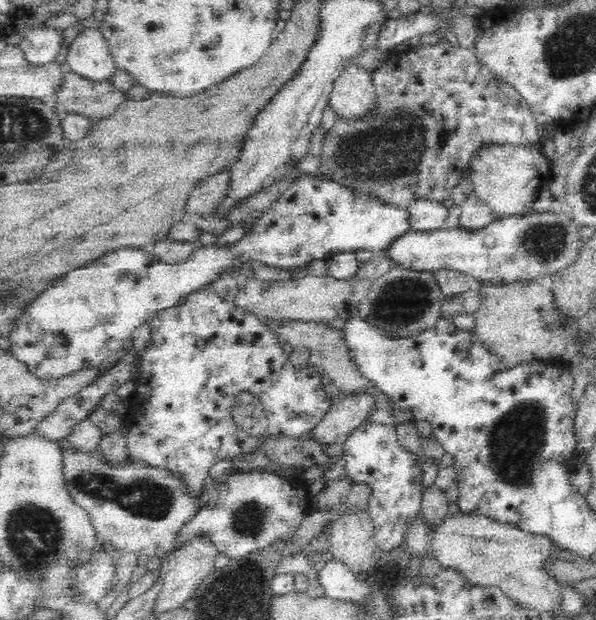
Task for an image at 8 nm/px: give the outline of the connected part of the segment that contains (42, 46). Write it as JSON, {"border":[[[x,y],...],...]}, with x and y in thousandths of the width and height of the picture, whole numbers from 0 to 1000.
{"border":[[[87,42],[45,47],[30,71],[54,103],[77,103],[94,97],[107,74],[107,47]]]}

